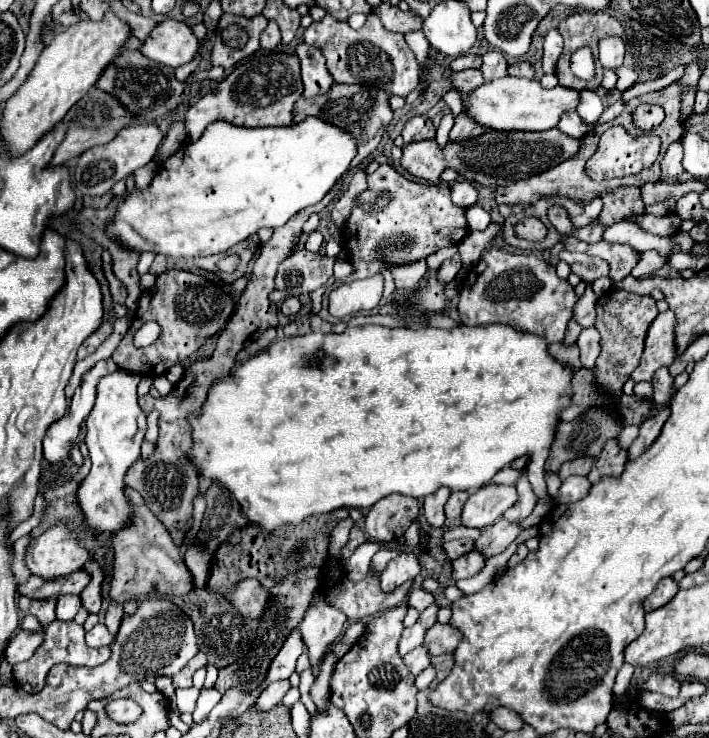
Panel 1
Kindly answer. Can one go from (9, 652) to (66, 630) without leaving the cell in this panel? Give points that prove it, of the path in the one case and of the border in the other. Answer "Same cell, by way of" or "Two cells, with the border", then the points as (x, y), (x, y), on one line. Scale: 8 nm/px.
Two cells, with the border (13, 666), (27, 661), (34, 655), (44, 640), (44, 632), (42, 631)

